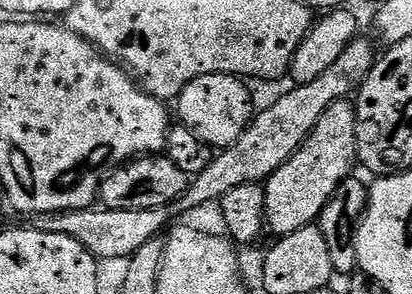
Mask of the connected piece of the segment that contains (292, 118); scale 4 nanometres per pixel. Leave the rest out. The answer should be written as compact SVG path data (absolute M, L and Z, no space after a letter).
M358 36L349 44L346 52L342 52L342 56L338 56L338 60L334 60L334 64L330 64L330 68L326 68L322 76L318 76L318 80L310 80L310 84L305 86L296 86L293 94L284 94L273 106L266 107L261 114L259 111L246 132L242 132L242 136L238 136L238 140L230 144L230 148L219 151L209 161L208 167L195 175L183 195L167 206L150 210L89 208L65 214L50 214L41 219L41 229L50 234L64 234L78 240L97 260L122 257L130 259L146 242L159 237L164 228L166 230L181 219L178 217L206 204L219 203L234 188L267 183L271 174L278 172L278 168L282 168L286 160L299 152L300 145L310 136L314 124L322 120L322 112L326 112L330 104L345 101L359 91L360 85L366 81L368 73L375 66L377 57L378 50L364 36Z

